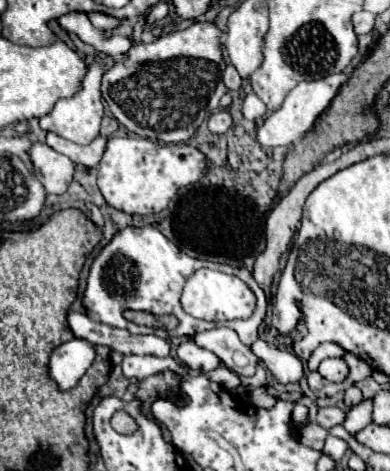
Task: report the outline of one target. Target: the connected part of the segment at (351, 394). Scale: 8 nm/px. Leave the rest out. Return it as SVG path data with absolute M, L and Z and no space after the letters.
M350 386L350 388L344 392L344 404L346 404L348 408L360 404L362 400L364 400L364 396L362 396L362 392L360 392L356 386Z

